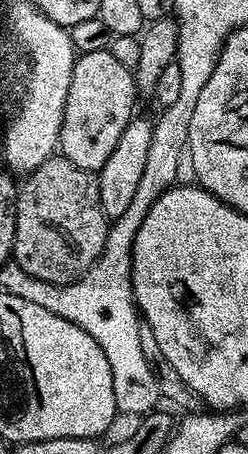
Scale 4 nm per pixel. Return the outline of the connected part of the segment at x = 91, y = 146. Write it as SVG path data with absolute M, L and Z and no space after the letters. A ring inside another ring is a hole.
M111 49L80 55L72 70L70 89L66 93L66 105L60 126L59 154L82 169L99 172L100 167L106 165L106 157L114 153L114 145L118 145L118 137L122 137L122 129L126 129L128 122L134 118L135 111L132 110L136 107L136 99L138 100L138 92L133 68L116 60Z

